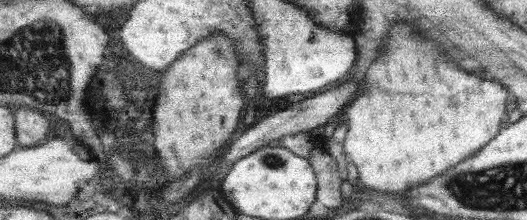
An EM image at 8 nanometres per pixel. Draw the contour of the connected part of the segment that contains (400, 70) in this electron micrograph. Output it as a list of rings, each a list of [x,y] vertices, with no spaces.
[[[402,19],[389,28],[380,54],[367,66],[365,75],[364,87],[340,114],[339,118],[347,123],[347,132],[339,147],[347,161],[355,165],[359,185],[375,191],[405,195],[408,189],[451,169],[489,143],[506,114],[505,101],[510,94],[507,89],[457,67],[446,53],[439,51],[439,45],[419,35]]]

